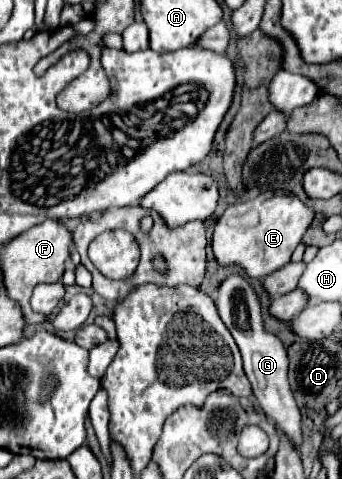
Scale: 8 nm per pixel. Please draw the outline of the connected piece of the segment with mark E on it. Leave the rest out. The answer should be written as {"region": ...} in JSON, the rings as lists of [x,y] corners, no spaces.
{"region":[[[292,192],[262,194],[244,204],[232,204],[226,208],[214,228],[214,258],[224,266],[238,266],[238,270],[246,276],[266,278],[290,262],[292,252],[302,242],[302,236],[306,234],[306,228],[312,224],[312,220],[314,210],[302,204]]]}

